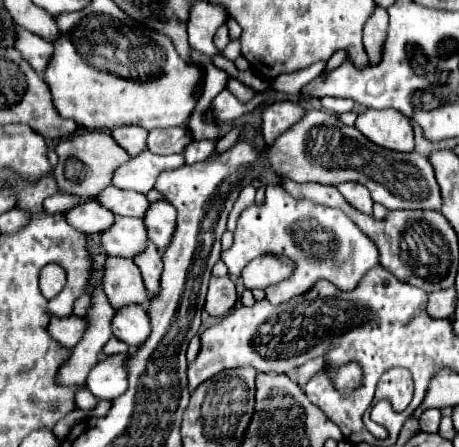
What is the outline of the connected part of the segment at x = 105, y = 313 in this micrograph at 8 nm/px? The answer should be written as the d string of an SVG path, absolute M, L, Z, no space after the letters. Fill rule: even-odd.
M95 290L93 294L93 306L87 314L89 328L79 340L79 344L73 348L69 362L59 370L57 380L63 386L81 386L91 372L91 368L99 362L99 354L105 346L105 342L113 336L111 332L111 320L115 316L115 310L111 304L107 304L107 296L103 290Z

